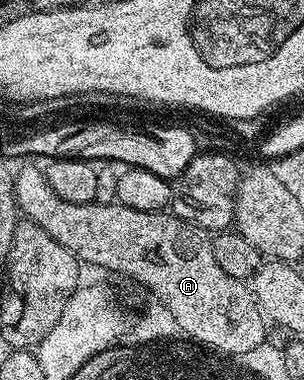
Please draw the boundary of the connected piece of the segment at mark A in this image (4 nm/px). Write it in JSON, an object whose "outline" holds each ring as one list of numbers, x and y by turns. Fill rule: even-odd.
{"outline":[[36,173,32,183,17,186,16,202,19,210,24,211,31,222,37,223,58,245,68,247,81,264,89,263,92,267,105,267,108,271,121,271,128,279,134,279,141,283,149,291,151,298,158,301,170,311,175,326,179,330,192,331,196,335,196,343,213,347,214,350,222,351,222,345,230,345,230,323,224,315,240,315,248,309,260,309,256,297,250,290,247,282,230,277,225,273,218,261,214,261,214,249,212,240,201,228,194,223,187,223,177,215,163,211,139,211,130,209,126,205,114,202,112,204,71,203,62,201,50,189,47,179,43,174]]}

